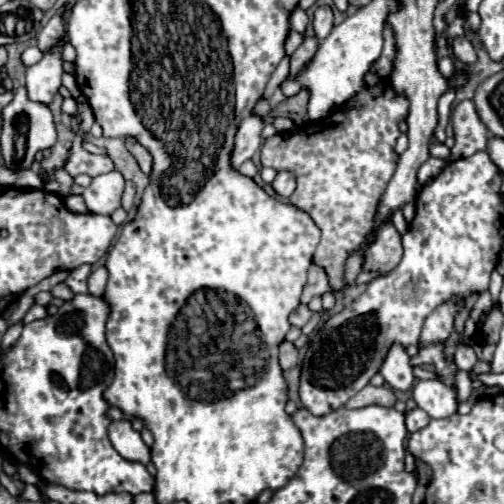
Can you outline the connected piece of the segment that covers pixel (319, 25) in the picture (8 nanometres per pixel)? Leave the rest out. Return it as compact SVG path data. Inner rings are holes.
M318 6L316 8L314 18L312 18L312 26L314 26L314 32L316 32L318 40L324 40L330 34L330 30L334 26L332 20L334 18L332 18L332 8L330 6Z

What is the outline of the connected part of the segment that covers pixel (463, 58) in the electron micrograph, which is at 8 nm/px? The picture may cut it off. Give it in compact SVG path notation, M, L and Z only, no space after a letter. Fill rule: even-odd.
M458 36L458 38L452 40L452 52L454 52L454 58L458 62L464 62L464 64L476 62L476 50L466 36Z

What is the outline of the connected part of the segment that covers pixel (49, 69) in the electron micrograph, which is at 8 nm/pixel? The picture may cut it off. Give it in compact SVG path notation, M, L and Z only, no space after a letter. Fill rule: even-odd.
M58 44L52 52L46 52L38 64L28 66L28 70L26 70L28 98L32 102L42 102L42 104L50 106L50 102L54 100L54 94L58 92L58 88L62 84L62 74L64 74L62 44Z

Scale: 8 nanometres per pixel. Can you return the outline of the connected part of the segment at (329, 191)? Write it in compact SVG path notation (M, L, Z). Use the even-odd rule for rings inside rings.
M384 24L384 48L380 58L370 66L370 70L364 76L364 88L354 94L344 108L332 112L324 120L318 122L308 122L292 132L282 132L274 134L272 138L264 140L262 152L260 152L260 162L262 166L270 166L274 170L288 170L296 176L296 190L290 196L290 204L306 212L314 224L322 232L322 240L316 248L316 258L312 254L312 262L320 268L324 268L332 292L338 292L344 288L344 264L346 258L352 252L364 252L364 272L376 272L380 276L392 272L396 264L402 260L402 236L394 228L392 220L376 224L376 208L380 204L380 196L386 190L388 180L392 178L396 164L398 164L398 154L394 152L396 140L400 136L398 124L406 120L408 116L408 98L402 94L396 94L390 84L390 74L394 68L394 58L396 58L396 38L390 28L390 24ZM374 234L374 240L366 244L366 238Z

